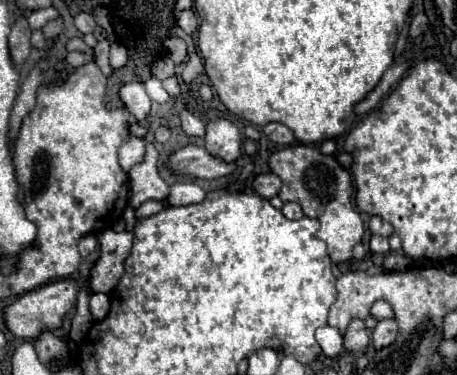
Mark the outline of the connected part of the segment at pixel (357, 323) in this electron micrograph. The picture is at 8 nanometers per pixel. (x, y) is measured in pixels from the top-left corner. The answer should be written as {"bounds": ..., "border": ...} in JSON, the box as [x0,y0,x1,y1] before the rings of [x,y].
{"bounds":[344,319,368,353],"border":[[[352,319],[350,325],[348,325],[348,331],[344,335],[344,347],[346,347],[346,351],[358,353],[358,351],[364,351],[366,345],[368,345],[368,331],[366,331],[364,321]]]}

